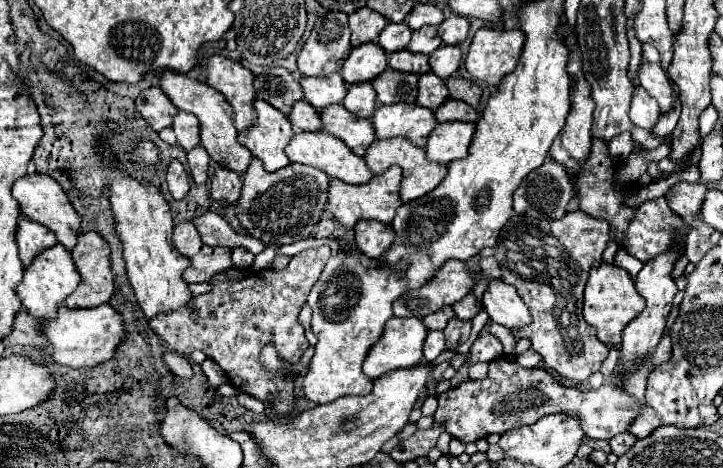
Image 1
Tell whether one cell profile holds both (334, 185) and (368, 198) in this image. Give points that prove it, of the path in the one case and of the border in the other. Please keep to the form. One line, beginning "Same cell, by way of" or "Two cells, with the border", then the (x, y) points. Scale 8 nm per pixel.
Same cell, by way of (351, 191)

